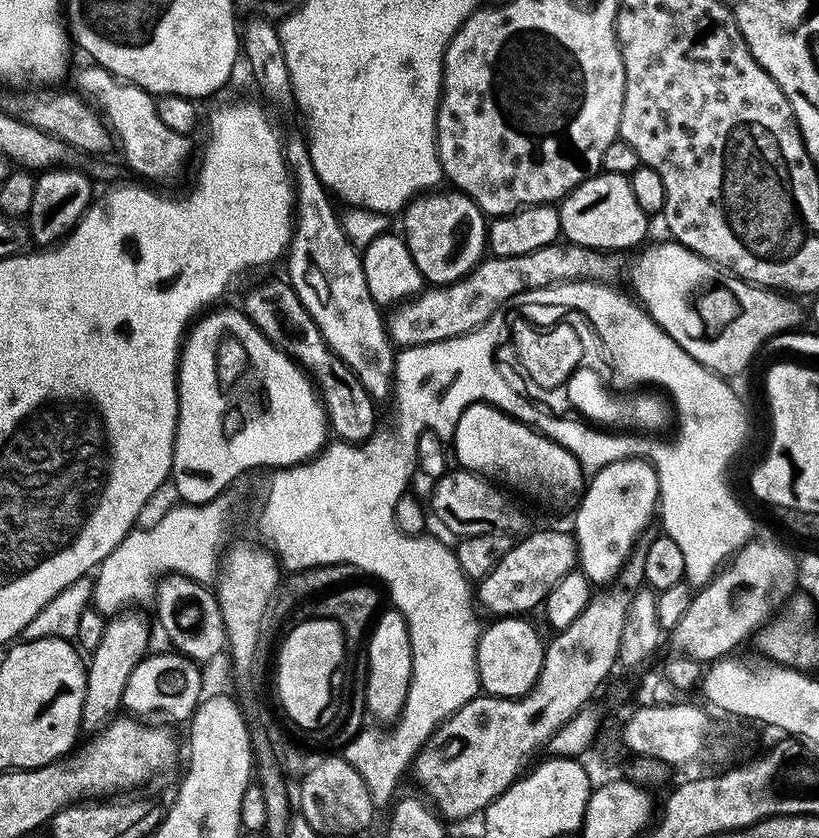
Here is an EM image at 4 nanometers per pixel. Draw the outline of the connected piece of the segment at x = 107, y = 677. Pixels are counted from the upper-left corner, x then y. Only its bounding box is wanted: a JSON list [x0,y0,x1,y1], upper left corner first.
[81,610,152,734]

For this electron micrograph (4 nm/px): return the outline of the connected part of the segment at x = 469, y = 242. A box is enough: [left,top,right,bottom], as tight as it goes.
[402,190,490,286]

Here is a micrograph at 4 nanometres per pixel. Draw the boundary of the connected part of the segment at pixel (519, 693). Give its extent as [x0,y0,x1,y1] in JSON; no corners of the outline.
[477,618,545,700]

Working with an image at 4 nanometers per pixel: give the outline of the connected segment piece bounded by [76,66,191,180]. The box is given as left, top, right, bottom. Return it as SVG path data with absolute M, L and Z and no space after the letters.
M87 67L76 76L79 93L102 113L118 146L120 144L131 170L144 180L174 177L184 166L184 160L190 152L191 141L187 137L178 135L162 122L157 110L157 101L151 93L119 81L104 68Z

